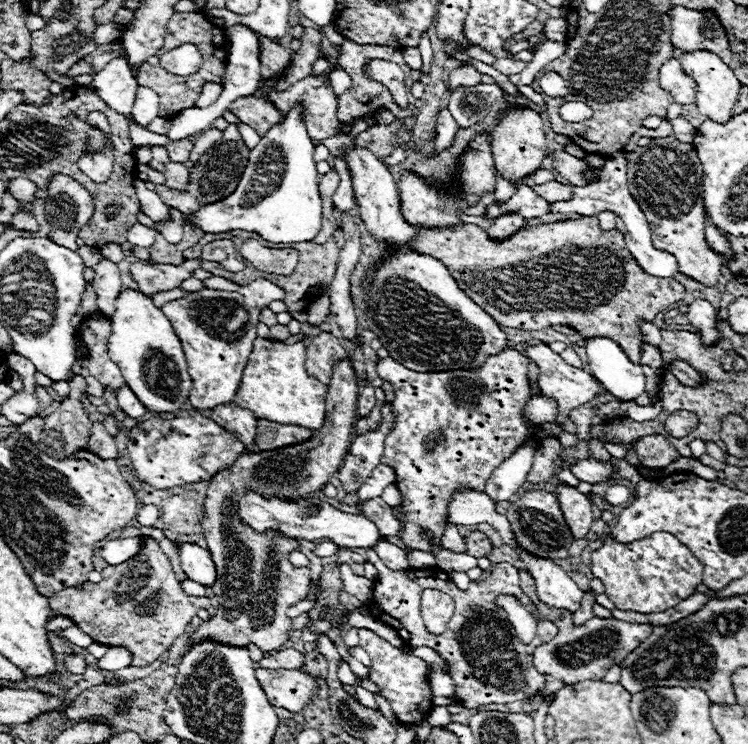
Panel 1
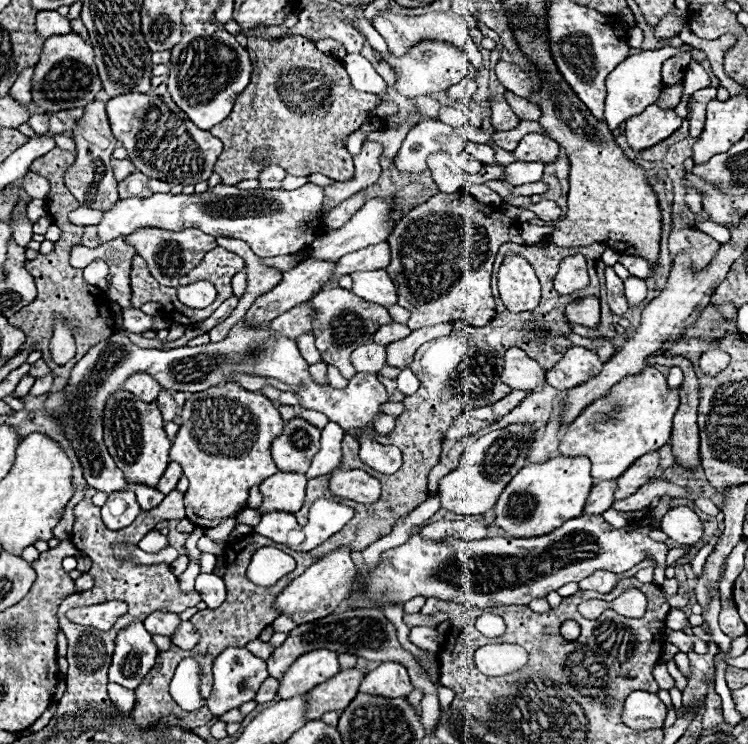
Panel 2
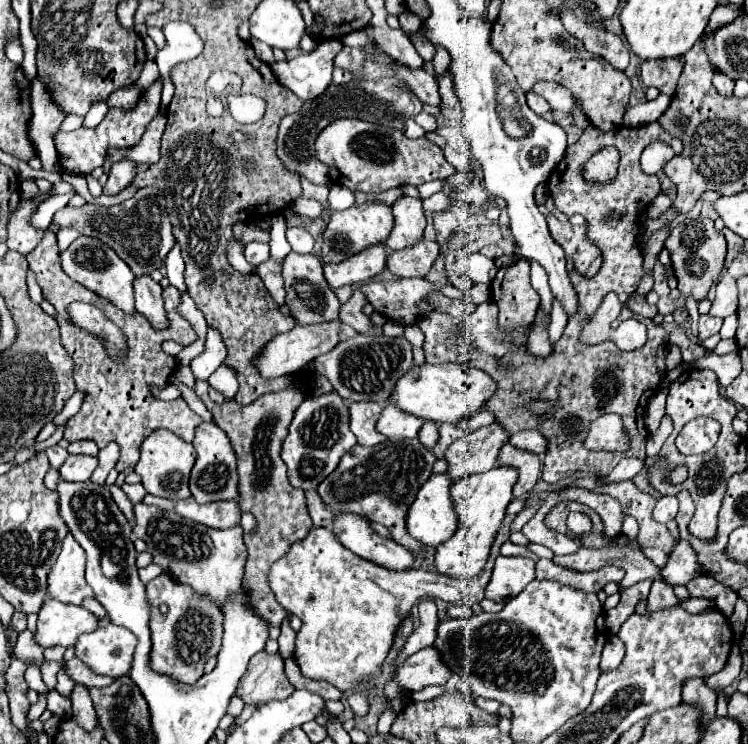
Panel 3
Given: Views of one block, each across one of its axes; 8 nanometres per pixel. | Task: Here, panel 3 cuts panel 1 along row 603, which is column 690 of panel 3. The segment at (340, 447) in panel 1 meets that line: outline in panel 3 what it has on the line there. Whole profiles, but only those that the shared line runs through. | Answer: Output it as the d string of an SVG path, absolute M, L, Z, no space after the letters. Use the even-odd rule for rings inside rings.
M704 218L704 228L674 228L664 242L664 248L672 256L674 276L678 280L678 290L684 298L694 298L696 302L708 298L708 290L718 280L724 258L726 258L726 238L716 230L710 218Z

